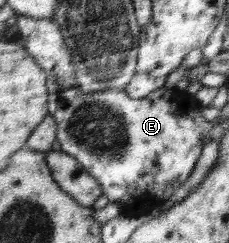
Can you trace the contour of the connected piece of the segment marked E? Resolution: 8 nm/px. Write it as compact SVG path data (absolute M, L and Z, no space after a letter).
M16 16L18 31L28 49L27 52L36 57L36 61L40 61L44 69L48 69L48 93L52 93L48 109L52 109L52 117L56 119L55 141L60 144L59 149L78 158L83 168L103 187L103 195L108 198L108 203L121 205L130 214L148 213L154 207L168 202L195 171L195 165L201 156L200 151L203 151L200 137L212 130L213 123L208 123L200 115L202 103L198 103L194 94L173 86L159 89L142 99L132 98L124 90L85 92L77 84L73 53L53 18Z

